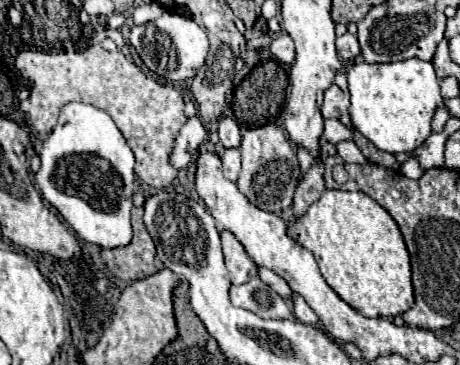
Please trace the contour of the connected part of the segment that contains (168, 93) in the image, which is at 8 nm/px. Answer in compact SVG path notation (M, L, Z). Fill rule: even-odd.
M100 29L94 39L92 45L86 51L72 51L72 53L42 53L42 51L22 51L16 57L16 69L20 71L22 77L26 77L28 81L32 81L32 89L30 89L30 99L20 103L20 109L26 113L28 123L40 133L40 135L48 135L48 131L52 131L52 127L56 125L60 107L64 107L66 103L72 101L80 101L80 103L88 103L94 105L102 111L106 111L112 121L116 123L116 127L120 129L120 133L124 135L128 147L132 149L134 157L136 157L136 165L134 165L134 173L142 179L142 183L156 187L156 189L164 189L168 187L178 171L170 165L168 157L174 145L174 137L178 135L180 127L186 123L186 115L184 115L184 99L180 95L178 89L174 89L172 85L162 85L156 79L144 75L132 61L128 61L122 53L120 47L124 45L124 37L118 29Z

